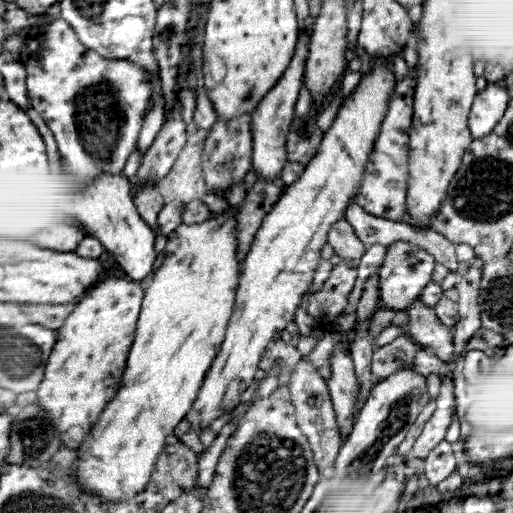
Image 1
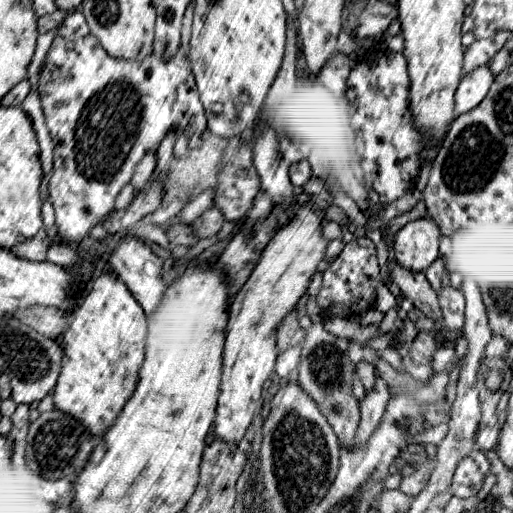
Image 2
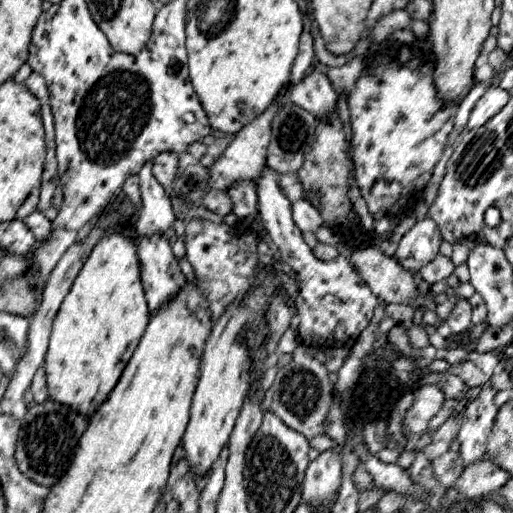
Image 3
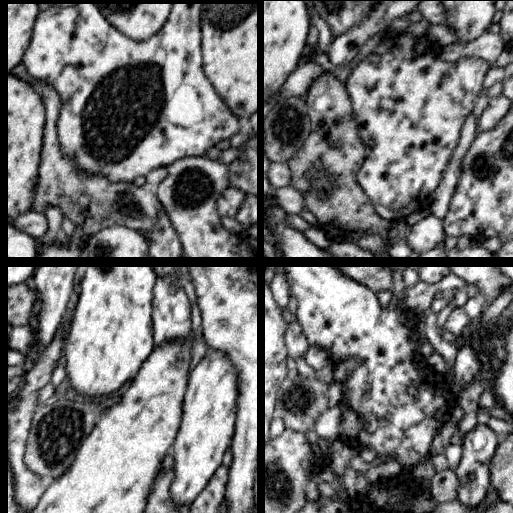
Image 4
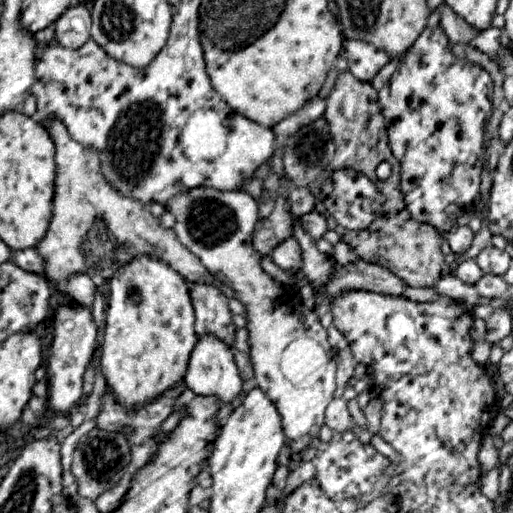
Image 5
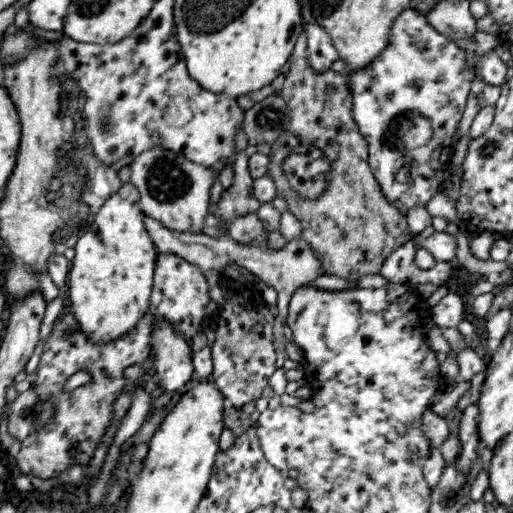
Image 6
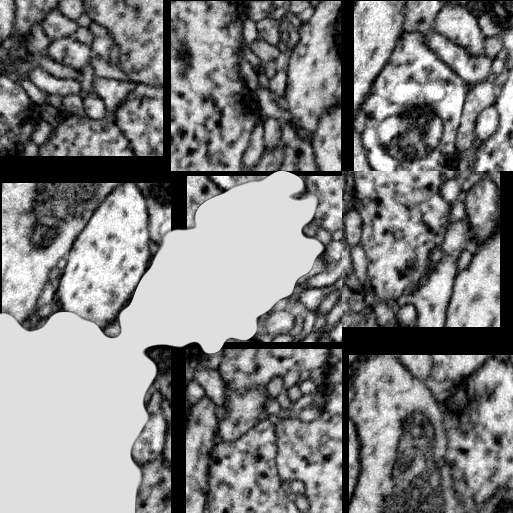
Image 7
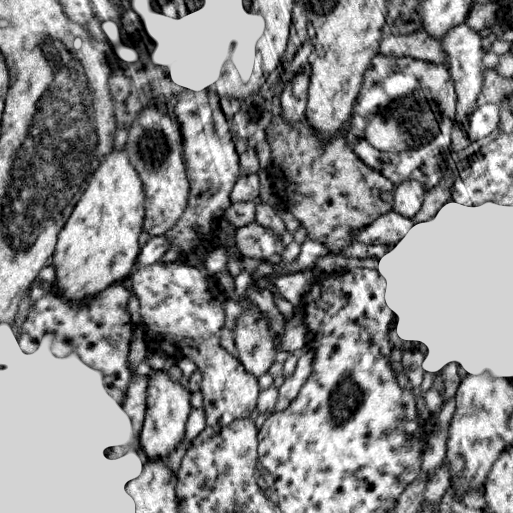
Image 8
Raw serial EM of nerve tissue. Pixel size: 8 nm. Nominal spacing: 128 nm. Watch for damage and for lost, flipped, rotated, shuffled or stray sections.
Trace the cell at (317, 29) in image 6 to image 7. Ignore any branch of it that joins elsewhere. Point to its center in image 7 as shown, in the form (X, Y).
(146, 443)

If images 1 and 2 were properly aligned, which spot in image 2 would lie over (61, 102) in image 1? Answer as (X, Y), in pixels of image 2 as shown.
(71, 115)

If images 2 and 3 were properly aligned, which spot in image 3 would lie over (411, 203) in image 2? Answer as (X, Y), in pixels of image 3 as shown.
(409, 213)

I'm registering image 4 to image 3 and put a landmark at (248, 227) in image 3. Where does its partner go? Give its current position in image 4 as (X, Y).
(249, 226)

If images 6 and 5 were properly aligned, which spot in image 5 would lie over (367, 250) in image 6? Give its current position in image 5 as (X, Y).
(409, 263)

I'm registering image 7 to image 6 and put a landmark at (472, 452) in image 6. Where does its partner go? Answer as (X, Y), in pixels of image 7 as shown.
(296, 112)

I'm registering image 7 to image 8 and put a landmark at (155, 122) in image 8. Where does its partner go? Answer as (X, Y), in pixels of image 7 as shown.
(503, 483)

